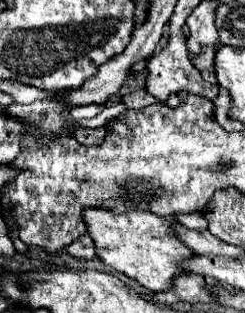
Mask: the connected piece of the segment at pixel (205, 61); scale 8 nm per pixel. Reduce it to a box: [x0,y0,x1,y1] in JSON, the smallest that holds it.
[193,45,219,73]

